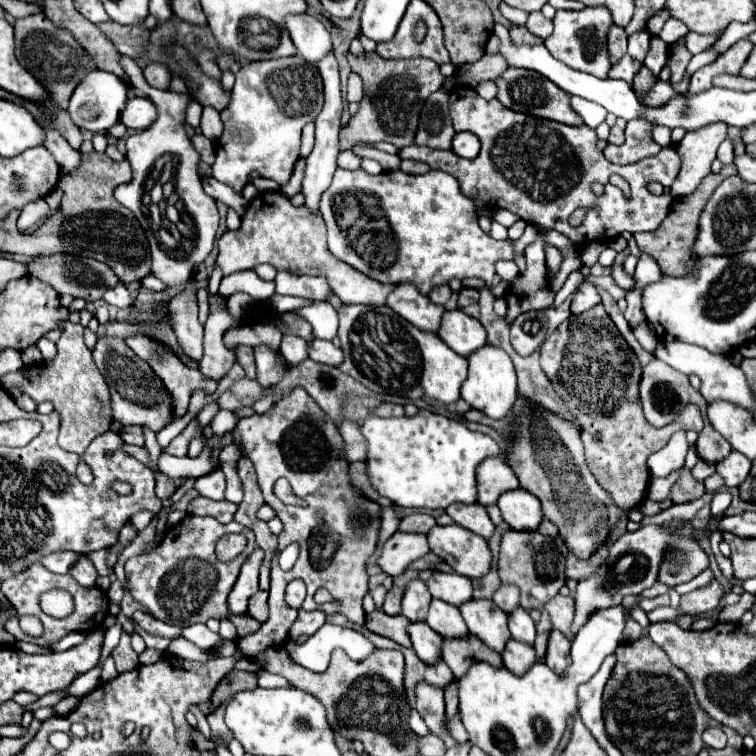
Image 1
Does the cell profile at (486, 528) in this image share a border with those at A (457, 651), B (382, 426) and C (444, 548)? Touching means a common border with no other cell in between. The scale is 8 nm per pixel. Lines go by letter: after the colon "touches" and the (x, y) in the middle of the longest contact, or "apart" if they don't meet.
A: apart
B: touches (461, 503)
C: touches (471, 531)

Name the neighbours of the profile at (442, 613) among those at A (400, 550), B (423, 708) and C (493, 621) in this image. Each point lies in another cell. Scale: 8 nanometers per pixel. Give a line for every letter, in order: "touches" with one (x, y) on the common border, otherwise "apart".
A: apart
B: apart
C: touches (464, 620)

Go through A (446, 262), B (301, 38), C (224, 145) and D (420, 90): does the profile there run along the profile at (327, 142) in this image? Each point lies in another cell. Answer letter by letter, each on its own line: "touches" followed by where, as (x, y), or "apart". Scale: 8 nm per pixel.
A: touches (326, 188)
B: touches (323, 58)
C: touches (323, 92)
D: touches (338, 139)

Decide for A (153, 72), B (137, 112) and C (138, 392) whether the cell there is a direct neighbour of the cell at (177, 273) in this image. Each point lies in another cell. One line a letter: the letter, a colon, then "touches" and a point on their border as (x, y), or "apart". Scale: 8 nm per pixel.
A: touches (160, 89)
B: touches (156, 118)
C: apart

